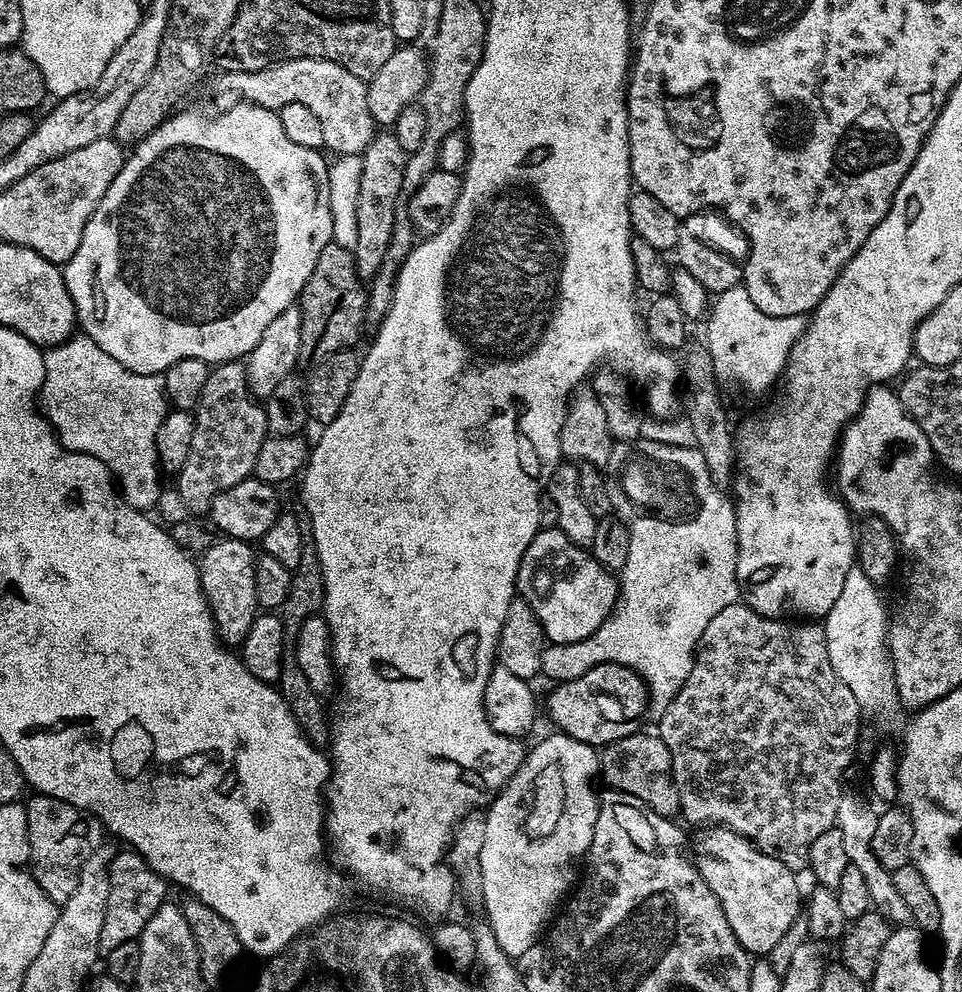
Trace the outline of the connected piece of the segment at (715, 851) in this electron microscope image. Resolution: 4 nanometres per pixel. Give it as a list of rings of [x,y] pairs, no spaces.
[[[708,826],[697,832],[700,833],[697,834],[696,841],[692,844],[693,850],[696,851],[694,863],[700,871],[700,877],[706,882],[706,886],[710,886],[714,898],[718,898],[726,914],[726,922],[730,922],[730,930],[734,930],[745,952],[769,954],[786,934],[786,930],[790,929],[797,916],[801,915],[802,896],[800,900],[800,888],[796,885],[797,873],[791,872],[786,865],[778,862],[778,858],[770,858],[770,854],[759,852],[746,837],[739,836],[731,828]]]

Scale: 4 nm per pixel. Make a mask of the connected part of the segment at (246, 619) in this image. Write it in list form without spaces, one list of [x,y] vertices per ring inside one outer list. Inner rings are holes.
[[[220,538],[210,545],[198,560],[200,585],[212,611],[212,620],[216,623],[216,634],[228,646],[243,644],[246,634],[250,634],[250,626],[258,615],[254,590],[257,553],[252,552],[252,548],[253,545],[247,540]]]

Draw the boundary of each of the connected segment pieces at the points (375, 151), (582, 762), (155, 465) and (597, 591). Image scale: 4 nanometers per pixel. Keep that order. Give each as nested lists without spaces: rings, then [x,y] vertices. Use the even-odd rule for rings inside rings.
[[[382,130],[372,137],[367,150],[361,153],[363,158],[362,176],[359,179],[357,201],[357,241],[353,248],[355,272],[362,282],[370,282],[380,272],[389,249],[393,226],[396,221],[398,198],[401,199],[402,174],[408,154],[402,150],[395,133]]]
[[[563,734],[548,736],[545,740],[540,740],[536,745],[527,749],[522,766],[508,779],[507,784],[496,793],[494,799],[486,808],[486,839],[482,842],[482,854],[480,855],[480,865],[482,866],[482,886],[484,887],[484,902],[482,905],[483,914],[489,926],[493,928],[494,937],[498,938],[498,944],[508,956],[519,958],[534,946],[537,940],[543,937],[550,921],[557,915],[562,901],[573,891],[574,876],[572,880],[572,859],[575,856],[583,857],[587,853],[590,842],[594,838],[594,822],[598,818],[600,801],[597,789],[592,789],[592,779],[597,779],[600,770],[600,757],[597,749],[590,744],[583,744],[574,738]]]
[[[76,334],[65,344],[56,344],[44,352],[44,381],[40,387],[38,404],[42,412],[44,407],[43,415],[46,420],[48,415],[47,423],[64,448],[72,452],[84,452],[106,465],[120,489],[123,503],[129,509],[152,510],[157,507],[162,489],[162,468],[157,459],[155,435],[170,408],[164,394],[163,375],[147,376],[131,372],[122,366],[122,362],[110,358],[110,354],[106,354],[106,350],[102,350],[102,346],[98,346],[91,338]]]
[[[541,528],[530,546],[526,546],[526,554],[516,575],[516,591],[530,606],[530,610],[534,610],[545,637],[553,644],[569,644],[588,638],[594,634],[594,630],[598,630],[598,626],[602,626],[616,605],[618,580],[593,558],[591,551],[570,542],[570,538],[566,538],[566,534],[562,534],[559,528]]]

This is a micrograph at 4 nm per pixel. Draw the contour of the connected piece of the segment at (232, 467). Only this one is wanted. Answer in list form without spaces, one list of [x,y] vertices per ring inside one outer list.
[[[230,360],[223,364],[217,364],[209,371],[206,378],[206,386],[198,398],[194,409],[196,425],[193,438],[190,441],[189,457],[175,477],[174,487],[182,494],[189,513],[204,514],[211,509],[214,498],[230,486],[238,486],[238,482],[249,479],[256,471],[256,459],[258,450],[262,450],[262,442],[269,435],[264,404],[253,397],[248,388],[248,369],[240,360]]]

